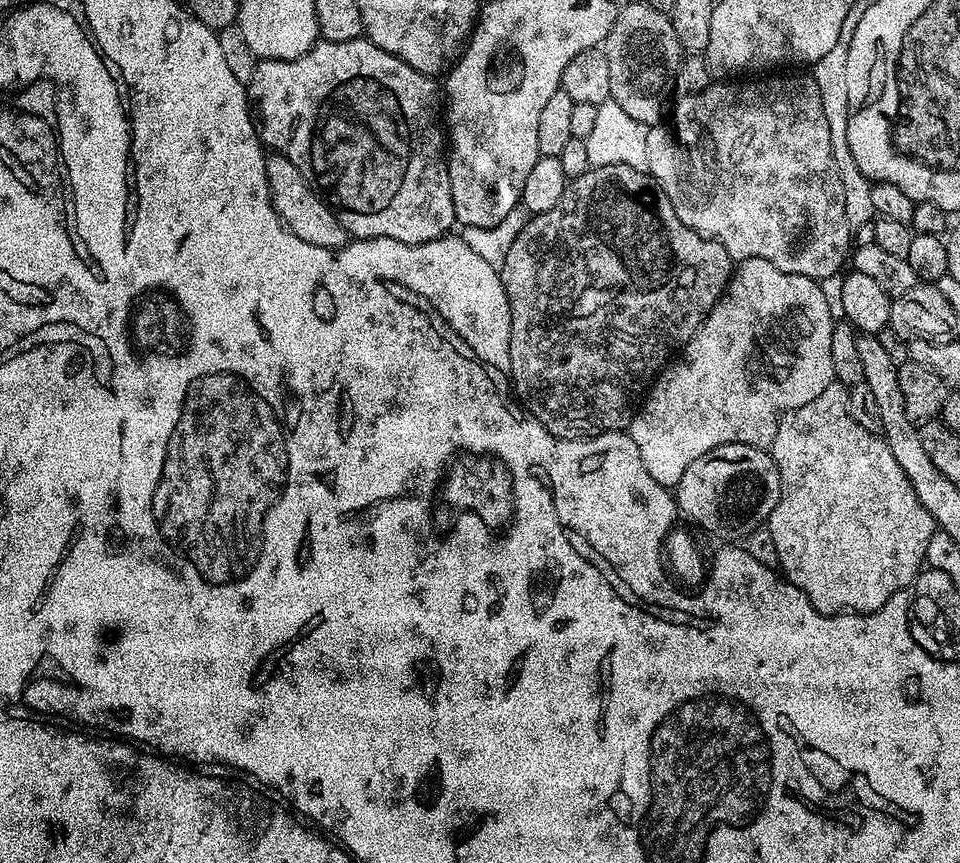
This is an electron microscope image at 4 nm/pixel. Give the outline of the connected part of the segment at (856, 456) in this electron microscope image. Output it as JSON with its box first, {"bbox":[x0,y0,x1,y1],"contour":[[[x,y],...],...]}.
{"bbox":[766,382,938,617],"contour":[[[833,382],[814,398],[814,402],[806,402],[806,406],[795,408],[793,412],[785,412],[779,417],[776,433],[770,445],[772,461],[778,466],[780,475],[780,500],[774,506],[774,510],[768,516],[766,529],[772,539],[772,548],[776,551],[775,563],[784,579],[789,580],[818,610],[823,616],[839,617],[841,614],[863,614],[866,612],[878,612],[882,606],[890,602],[890,598],[905,591],[904,587],[911,585],[925,567],[924,555],[926,548],[930,546],[930,538],[938,530],[934,518],[930,518],[930,510],[918,502],[918,494],[914,494],[914,486],[902,474],[902,466],[890,454],[890,446],[885,442],[883,435],[866,430],[866,426],[858,426],[854,422],[854,414],[850,414],[850,402],[848,401],[848,388],[839,382]]]}

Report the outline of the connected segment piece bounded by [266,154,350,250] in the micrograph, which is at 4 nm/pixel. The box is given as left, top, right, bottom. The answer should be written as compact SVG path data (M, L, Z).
M279 154L269 155L266 159L266 182L280 221L298 238L302 238L302 242L310 242L310 246L322 246L326 250L342 248L349 243L346 226L338 222L336 215L329 210L328 203L320 199L319 194L305 182L294 162Z

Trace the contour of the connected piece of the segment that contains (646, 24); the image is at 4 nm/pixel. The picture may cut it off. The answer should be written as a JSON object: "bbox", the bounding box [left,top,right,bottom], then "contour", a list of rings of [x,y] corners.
{"bbox":[602,2,682,126],"contour":[[[629,2],[618,14],[602,51],[610,65],[610,99],[638,122],[649,126],[661,123],[674,100],[676,75],[682,59],[671,19],[663,12],[650,10],[650,6]]]}

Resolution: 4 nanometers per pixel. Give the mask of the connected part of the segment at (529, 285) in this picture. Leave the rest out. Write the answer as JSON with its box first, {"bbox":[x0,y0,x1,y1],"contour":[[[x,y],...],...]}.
{"bbox":[498,166,734,440],"contour":[[[598,166],[591,167],[586,174],[569,180],[568,188],[562,194],[558,206],[554,206],[554,210],[537,212],[526,222],[522,234],[514,238],[510,251],[506,254],[506,262],[502,262],[498,271],[510,306],[508,375],[515,395],[532,413],[534,419],[542,422],[546,430],[550,430],[550,434],[563,440],[588,440],[591,436],[601,436],[604,432],[623,432],[627,429],[642,393],[657,379],[661,369],[683,349],[684,344],[690,342],[712,307],[723,296],[728,281],[732,278],[734,261],[718,242],[702,238],[697,232],[690,230],[690,226],[686,226],[686,222],[682,222],[678,214],[674,214],[670,198],[666,198],[662,186],[658,186],[653,176],[630,166]]]}

